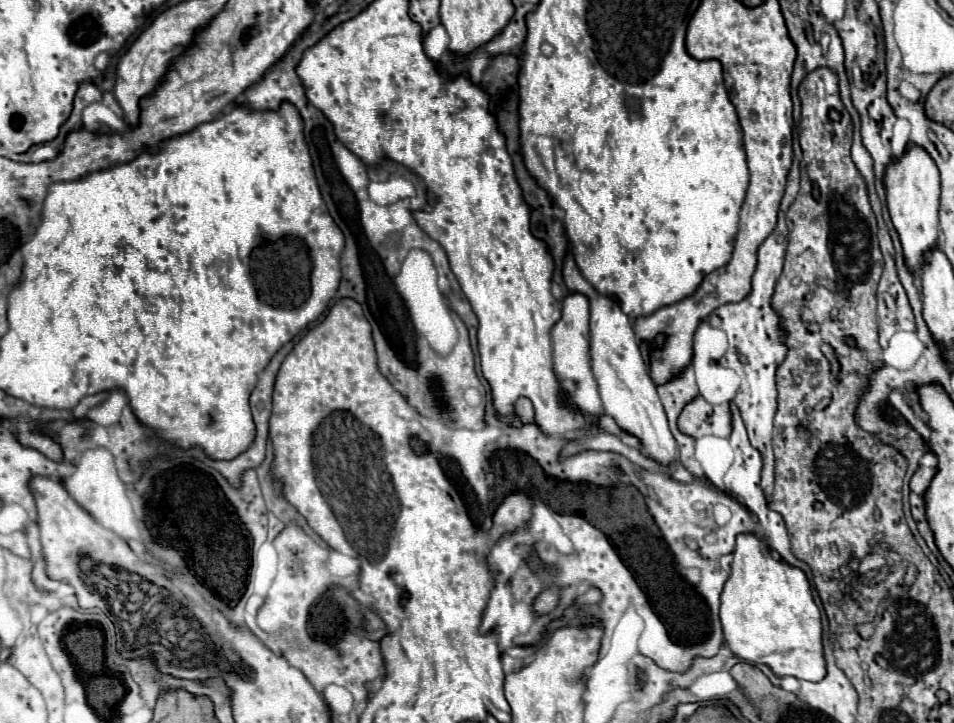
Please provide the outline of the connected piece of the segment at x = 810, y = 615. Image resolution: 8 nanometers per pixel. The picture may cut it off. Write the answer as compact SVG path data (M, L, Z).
M752 533L736 537L732 555L732 571L720 595L724 643L740 659L754 665L764 663L776 675L820 681L826 675L820 609L812 599L804 571L782 559L774 559L768 545Z

